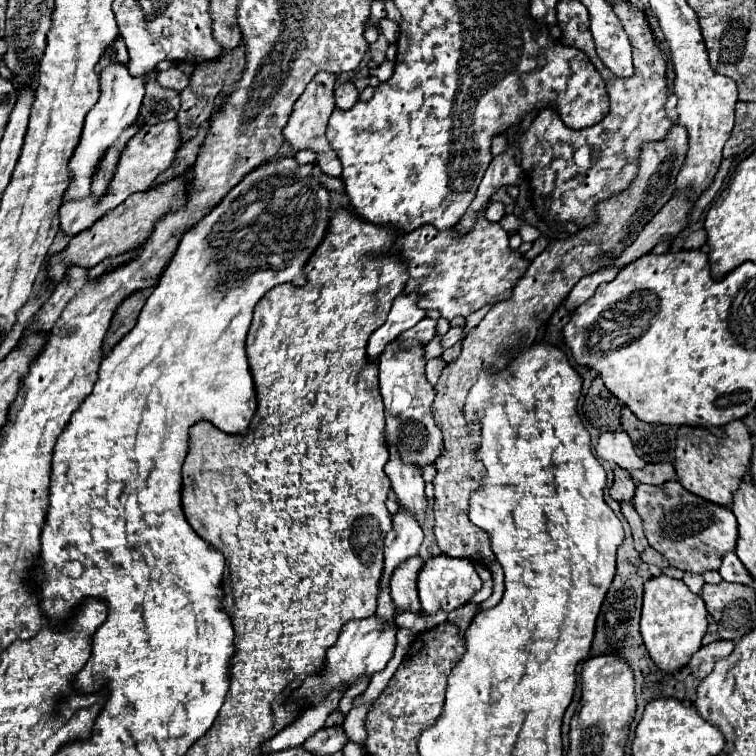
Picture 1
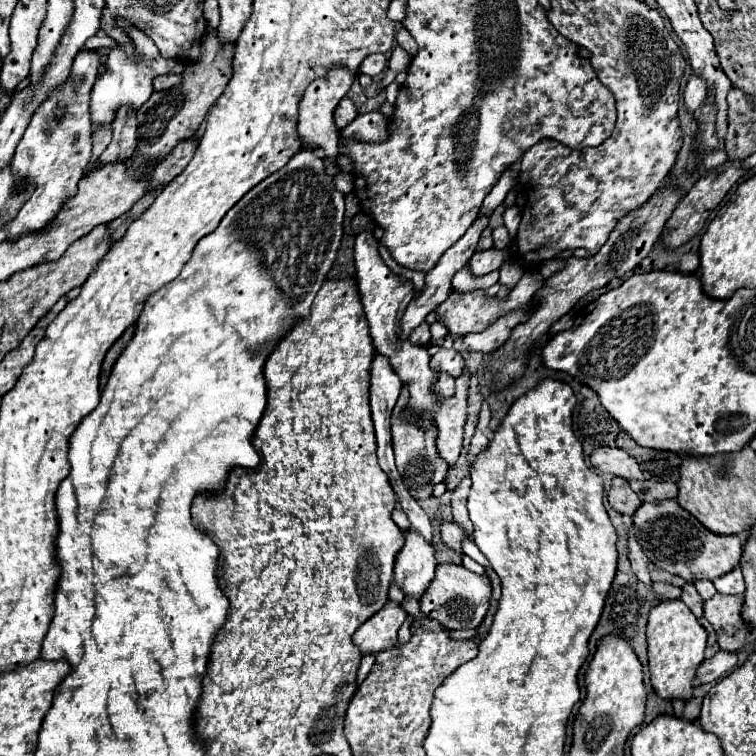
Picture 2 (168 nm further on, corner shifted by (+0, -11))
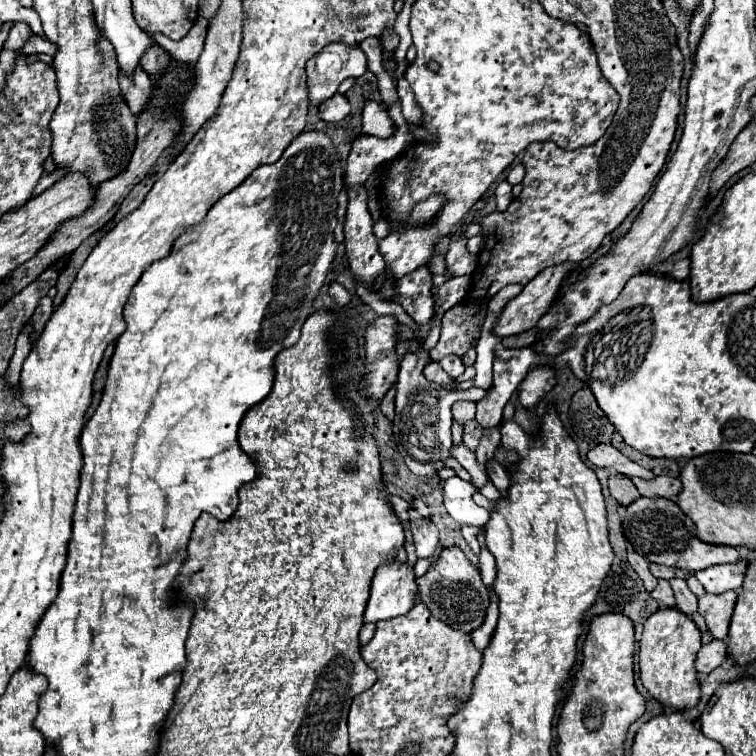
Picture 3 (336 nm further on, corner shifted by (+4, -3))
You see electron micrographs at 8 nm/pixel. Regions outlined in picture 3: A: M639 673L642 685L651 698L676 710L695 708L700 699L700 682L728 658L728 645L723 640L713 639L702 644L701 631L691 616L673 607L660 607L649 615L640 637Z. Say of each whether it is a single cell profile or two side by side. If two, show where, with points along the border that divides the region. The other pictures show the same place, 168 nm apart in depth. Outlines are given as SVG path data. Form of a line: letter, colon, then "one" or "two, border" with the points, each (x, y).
A: two, border (702, 644), (696, 652), (693, 664), (699, 682)

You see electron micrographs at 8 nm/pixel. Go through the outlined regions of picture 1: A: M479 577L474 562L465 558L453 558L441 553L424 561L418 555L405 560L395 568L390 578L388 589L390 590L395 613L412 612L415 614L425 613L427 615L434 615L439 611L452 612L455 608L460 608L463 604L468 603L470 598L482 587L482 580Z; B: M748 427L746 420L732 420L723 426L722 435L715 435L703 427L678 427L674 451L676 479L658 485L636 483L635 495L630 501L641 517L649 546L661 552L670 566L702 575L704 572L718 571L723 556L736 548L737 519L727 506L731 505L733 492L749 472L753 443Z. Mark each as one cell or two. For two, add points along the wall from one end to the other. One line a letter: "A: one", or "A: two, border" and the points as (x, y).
A: two, border (424, 561), (415, 577), (417, 597), (420, 601), (422, 612)
B: two, border (676, 478), (688, 491), (726, 506)

